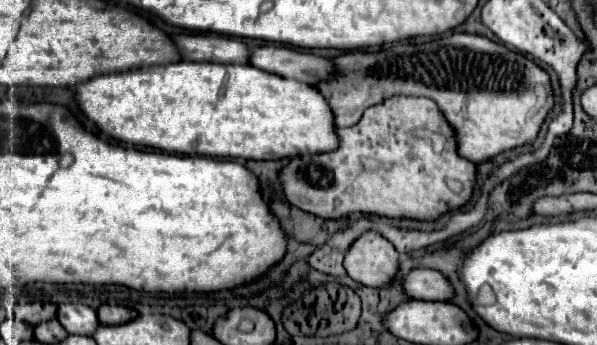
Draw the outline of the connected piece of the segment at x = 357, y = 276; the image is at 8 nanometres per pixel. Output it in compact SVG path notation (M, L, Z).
M366 232L346 254L348 276L368 288L390 288L398 272L396 248L376 232Z

